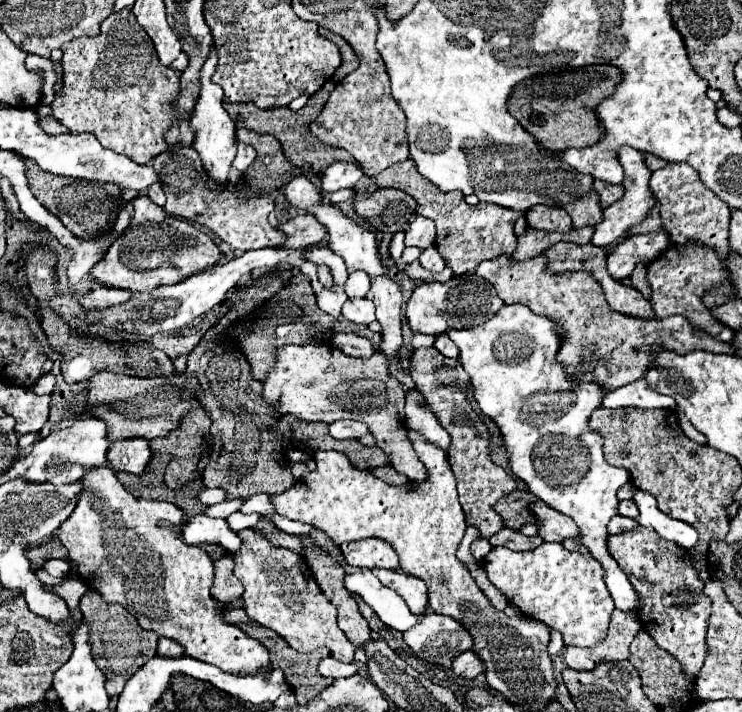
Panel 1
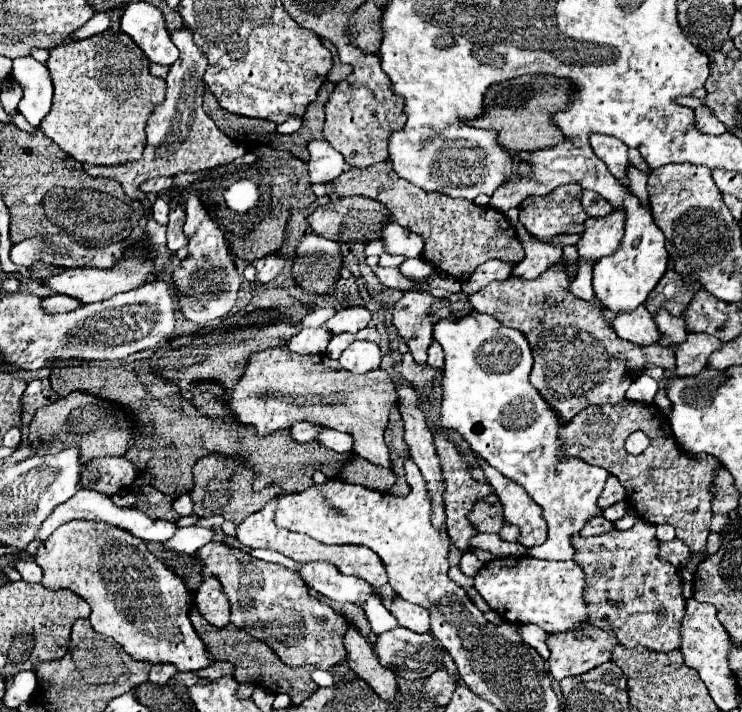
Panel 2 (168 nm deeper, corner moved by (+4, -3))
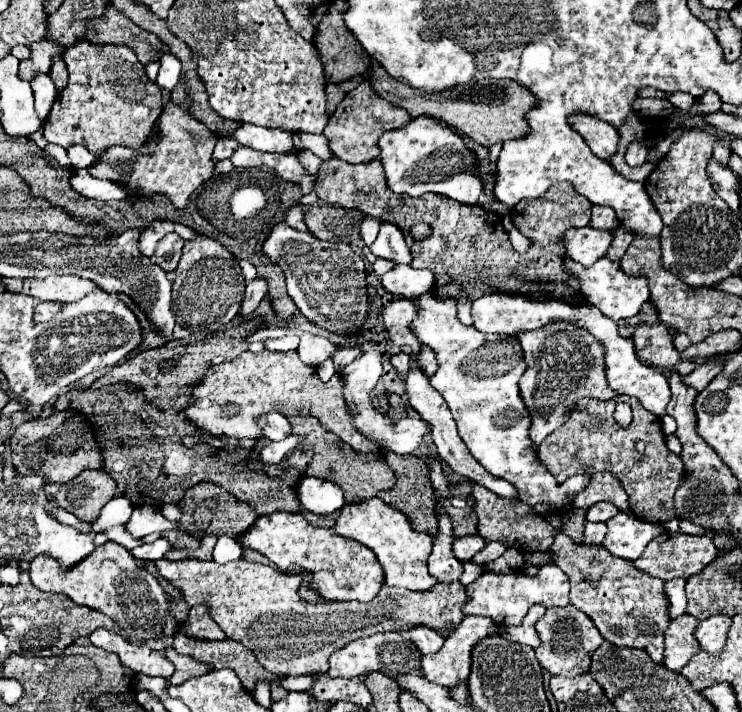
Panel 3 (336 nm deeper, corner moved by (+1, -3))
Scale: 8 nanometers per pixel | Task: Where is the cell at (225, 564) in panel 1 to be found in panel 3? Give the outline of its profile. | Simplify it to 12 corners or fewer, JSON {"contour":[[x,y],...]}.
{"contour":[[200,606],[190,608],[182,632],[196,640],[224,640]]}

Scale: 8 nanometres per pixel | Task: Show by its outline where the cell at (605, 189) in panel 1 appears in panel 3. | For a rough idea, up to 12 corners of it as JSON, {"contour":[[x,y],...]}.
{"contour":[[594,206],[588,226],[616,230],[620,222],[608,206]]}

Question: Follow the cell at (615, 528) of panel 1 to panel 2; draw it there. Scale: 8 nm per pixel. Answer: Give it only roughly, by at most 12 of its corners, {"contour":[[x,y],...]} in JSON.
{"contour":[[603,516],[585,524],[581,536],[597,536],[615,530],[615,524]]}

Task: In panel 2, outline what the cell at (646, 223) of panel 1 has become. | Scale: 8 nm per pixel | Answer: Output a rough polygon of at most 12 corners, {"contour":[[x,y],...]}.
{"contour":[[629,166],[627,186],[649,206],[647,174]]}

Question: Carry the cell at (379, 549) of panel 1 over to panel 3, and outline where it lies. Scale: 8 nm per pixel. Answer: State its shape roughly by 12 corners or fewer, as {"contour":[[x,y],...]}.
{"contour":[[302,514],[260,516],[244,544],[298,564],[330,602],[370,602],[384,584],[368,546]]}

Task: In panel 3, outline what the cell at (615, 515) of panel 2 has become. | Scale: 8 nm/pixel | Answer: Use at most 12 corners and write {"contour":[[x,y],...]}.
{"contour":[[598,502],[586,510],[588,522],[606,522],[616,514],[614,504]]}

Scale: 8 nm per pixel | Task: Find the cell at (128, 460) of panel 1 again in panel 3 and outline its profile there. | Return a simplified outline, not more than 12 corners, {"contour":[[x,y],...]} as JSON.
{"contour":[[84,470],[62,484],[54,502],[94,522],[114,498],[104,470]]}

